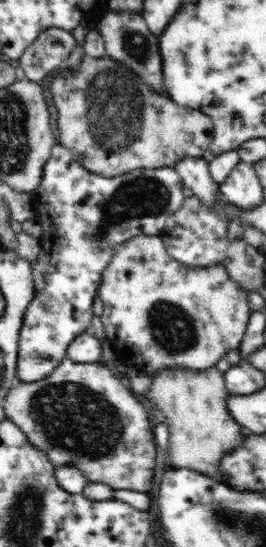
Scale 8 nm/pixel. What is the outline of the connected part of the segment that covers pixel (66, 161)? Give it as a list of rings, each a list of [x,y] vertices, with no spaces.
[[[56,143],[52,149],[51,157],[48,159],[47,165],[44,169],[44,176],[40,181],[40,188],[33,194],[33,209],[36,213],[35,218],[40,222],[42,226],[42,234],[38,238],[40,246],[40,253],[38,259],[32,263],[34,288],[36,288],[36,295],[34,299],[30,301],[28,309],[26,309],[26,315],[24,315],[24,323],[22,323],[22,329],[19,333],[19,350],[17,359],[17,380],[22,383],[34,383],[34,381],[40,381],[40,379],[46,379],[60,363],[62,359],[67,357],[67,347],[78,337],[80,333],[91,330],[90,320],[94,317],[92,312],[92,304],[94,298],[98,293],[100,281],[102,281],[102,275],[104,269],[107,269],[108,263],[112,261],[111,255],[113,251],[126,242],[129,242],[132,238],[138,236],[158,236],[162,229],[164,229],[166,219],[173,213],[179,211],[179,208],[184,204],[185,198],[182,190],[185,186],[182,183],[179,174],[174,168],[159,168],[159,169],[136,169],[131,173],[125,174],[124,176],[117,176],[114,178],[106,178],[98,176],[89,170],[86,170],[76,159],[72,158],[71,152],[62,147],[60,143]]]

